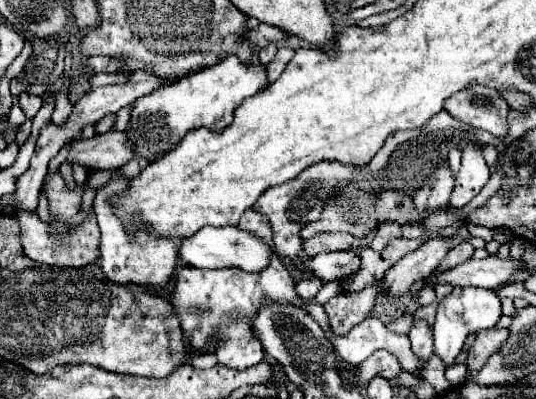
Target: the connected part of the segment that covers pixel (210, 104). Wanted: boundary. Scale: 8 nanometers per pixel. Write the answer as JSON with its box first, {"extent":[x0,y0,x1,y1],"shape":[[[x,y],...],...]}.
{"extent":[126,56,266,162],"shape":[[[228,56],[228,60],[222,60],[212,68],[202,68],[192,76],[184,76],[172,84],[156,88],[146,96],[136,98],[130,104],[130,128],[126,130],[134,158],[142,162],[154,162],[154,156],[172,152],[192,128],[204,126],[212,132],[224,130],[232,122],[234,108],[244,98],[266,88],[266,84],[266,68],[260,62],[252,62],[248,66],[236,56]]]}

